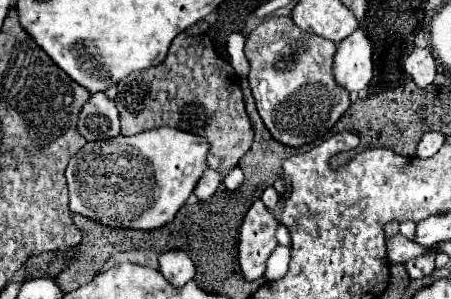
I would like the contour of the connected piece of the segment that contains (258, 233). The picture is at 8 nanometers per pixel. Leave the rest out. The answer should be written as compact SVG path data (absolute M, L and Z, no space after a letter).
M255 201L247 211L239 233L239 267L247 281L255 281L263 275L265 261L277 247L277 225L277 219L261 201Z

